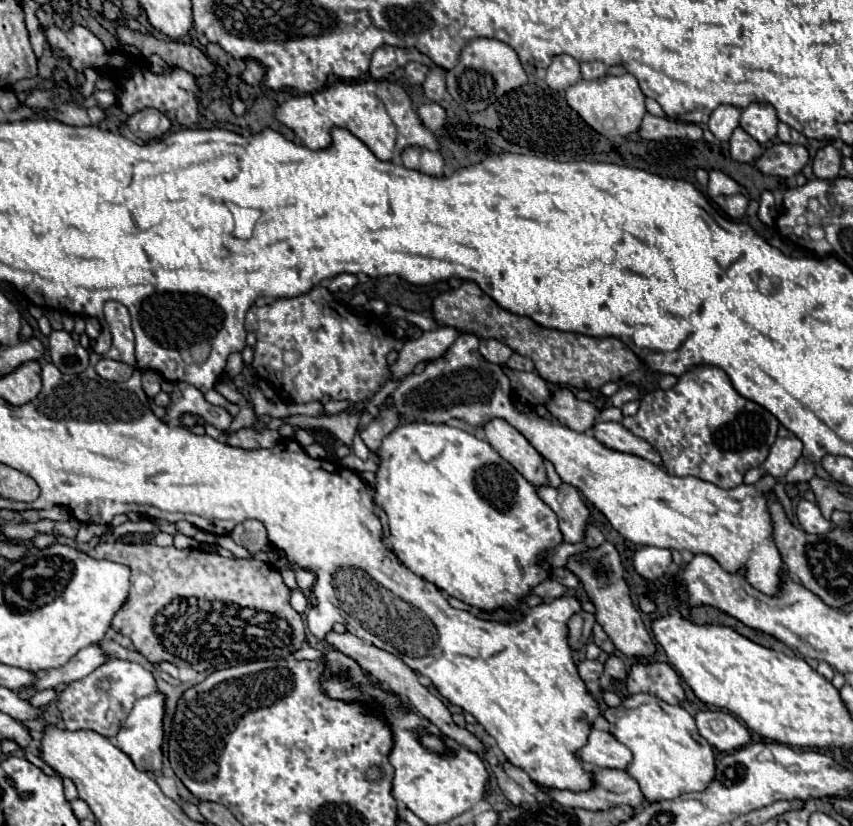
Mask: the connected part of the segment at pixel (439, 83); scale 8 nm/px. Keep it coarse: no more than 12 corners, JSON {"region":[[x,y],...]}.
{"region":[[432,67],[424,95],[440,103],[446,93],[444,69]]}

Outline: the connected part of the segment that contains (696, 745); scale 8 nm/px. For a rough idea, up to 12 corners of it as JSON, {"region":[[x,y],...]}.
{"region":[[638,693],[606,707],[646,801],[704,791],[712,747],[680,705]]}

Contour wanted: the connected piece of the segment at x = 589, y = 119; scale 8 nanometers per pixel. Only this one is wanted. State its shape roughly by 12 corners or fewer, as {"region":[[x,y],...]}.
{"region":[[634,75],[578,81],[568,105],[606,137],[646,115]]}

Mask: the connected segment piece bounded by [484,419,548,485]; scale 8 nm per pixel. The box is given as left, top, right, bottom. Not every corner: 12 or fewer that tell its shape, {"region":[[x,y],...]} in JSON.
{"region":[[506,419],[486,441],[532,485],[548,477],[540,453]]}

